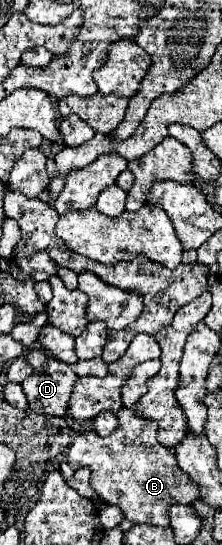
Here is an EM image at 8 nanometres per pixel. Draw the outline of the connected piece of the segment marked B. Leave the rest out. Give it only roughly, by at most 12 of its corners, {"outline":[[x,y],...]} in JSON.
{"outline":[[127,407],[107,437],[77,435],[73,469],[125,519],[167,527],[199,501],[155,423]]}

